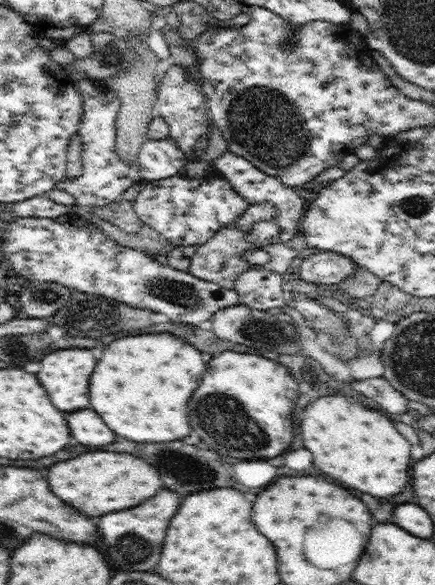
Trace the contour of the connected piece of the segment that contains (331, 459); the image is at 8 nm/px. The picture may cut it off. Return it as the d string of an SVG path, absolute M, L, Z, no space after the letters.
M320 396L312 404L306 406L306 418L300 426L304 448L312 452L314 464L334 480L338 480L342 486L356 488L360 492L368 492L372 496L394 496L402 492L404 484L408 482L408 464L410 464L410 444L406 438L394 428L392 420L382 416L376 410L370 410L362 402L356 402L348 396Z

